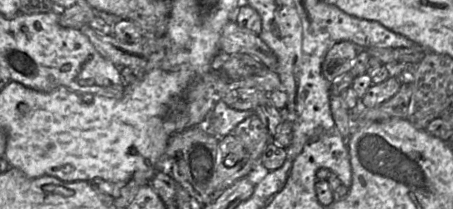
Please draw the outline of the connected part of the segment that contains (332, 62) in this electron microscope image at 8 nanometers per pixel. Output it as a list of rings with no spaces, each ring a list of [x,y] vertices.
[[[350,41],[334,44],[322,62],[322,75],[330,83],[349,72],[357,57],[359,48]]]

